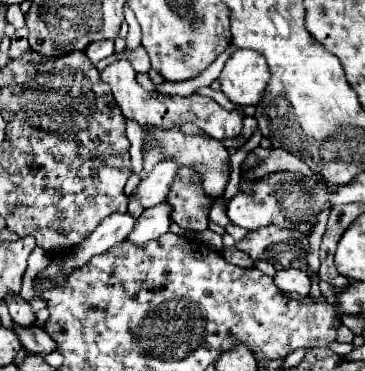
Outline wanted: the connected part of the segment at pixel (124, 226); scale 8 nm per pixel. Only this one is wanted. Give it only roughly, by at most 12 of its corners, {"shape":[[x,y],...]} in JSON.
{"shape":[[129,211],[113,213],[73,249],[63,273],[127,239],[137,223]]}

